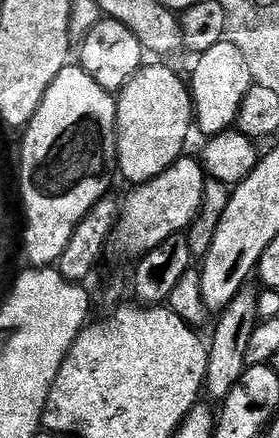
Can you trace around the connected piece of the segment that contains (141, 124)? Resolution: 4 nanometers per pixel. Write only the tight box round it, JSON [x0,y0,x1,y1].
[119,65,196,180]

